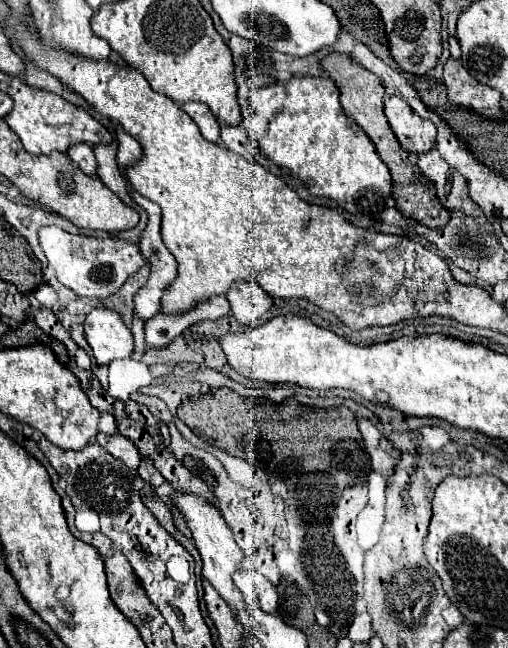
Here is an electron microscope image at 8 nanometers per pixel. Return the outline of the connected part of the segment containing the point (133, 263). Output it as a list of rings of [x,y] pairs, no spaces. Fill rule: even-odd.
[[[46,226],[38,230],[40,246],[48,258],[50,268],[56,272],[58,282],[68,286],[72,292],[84,298],[104,300],[118,292],[130,274],[140,270],[144,258],[138,250],[138,244],[112,240],[112,238],[92,238],[64,232],[58,226]]]

